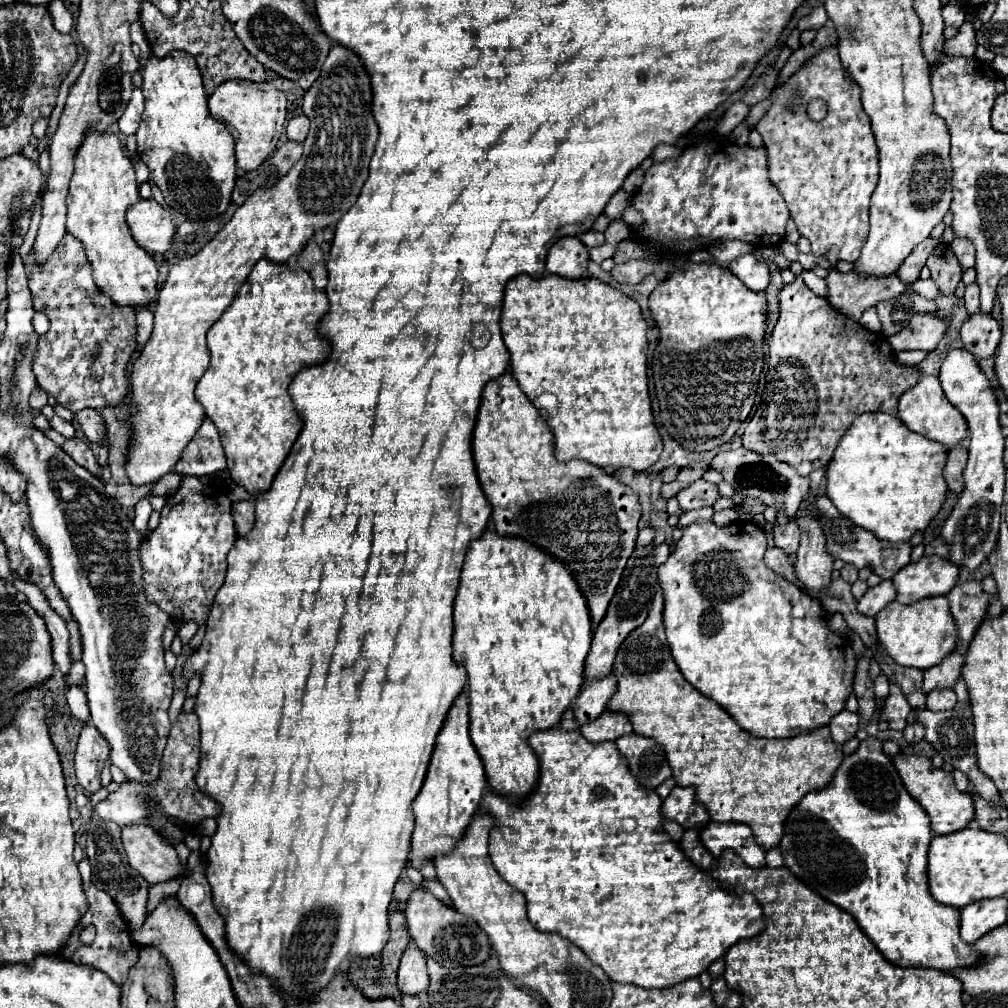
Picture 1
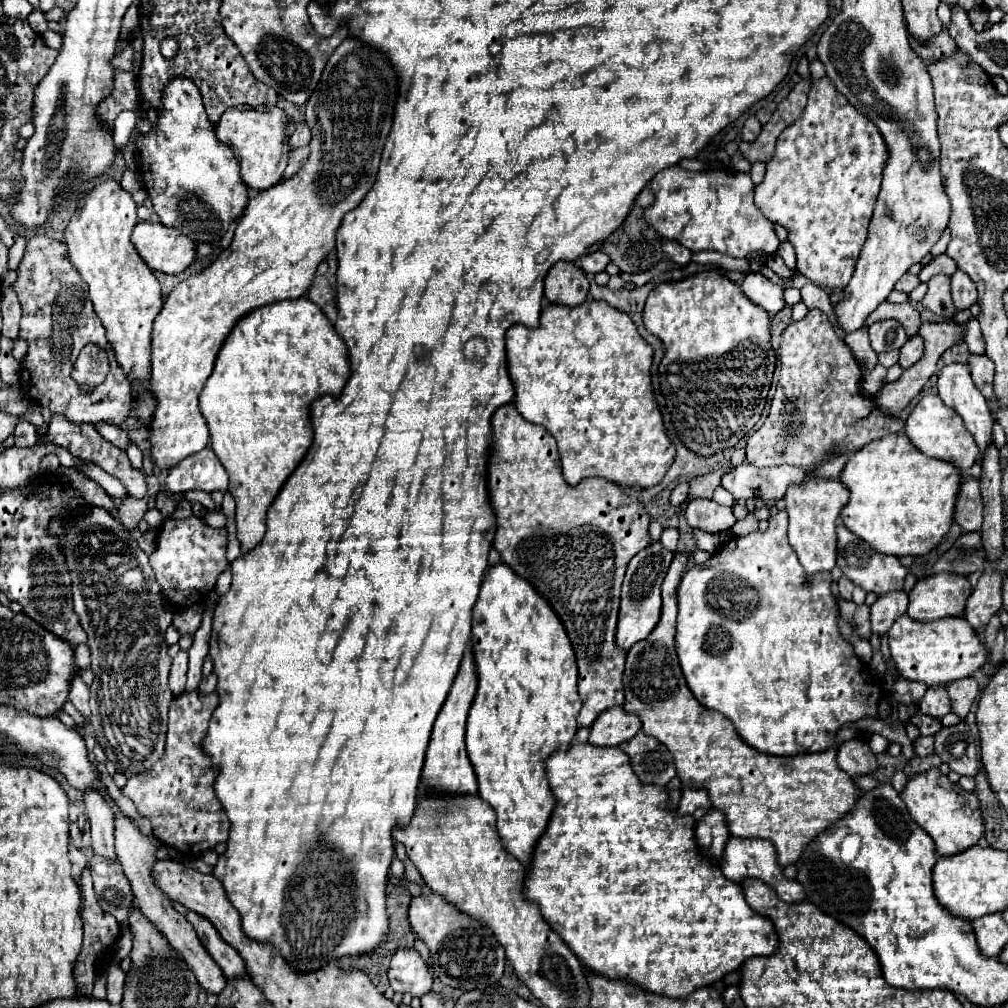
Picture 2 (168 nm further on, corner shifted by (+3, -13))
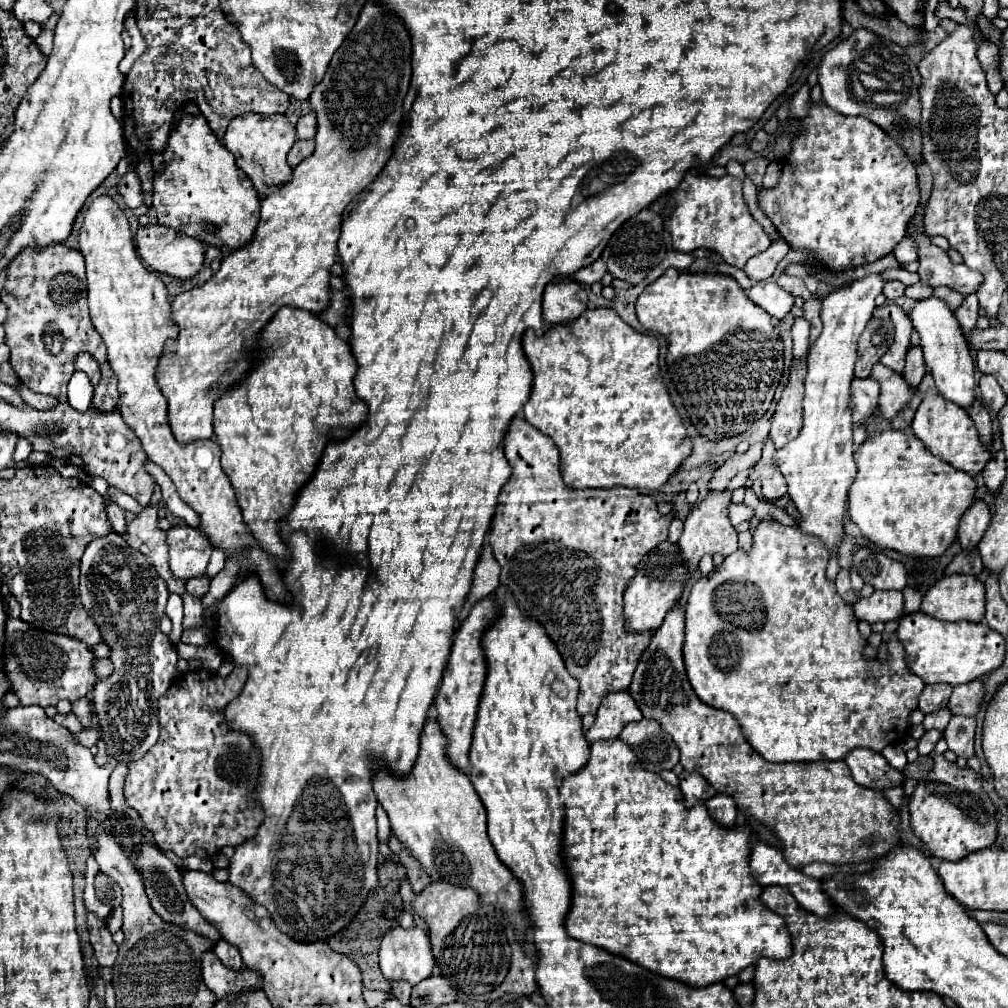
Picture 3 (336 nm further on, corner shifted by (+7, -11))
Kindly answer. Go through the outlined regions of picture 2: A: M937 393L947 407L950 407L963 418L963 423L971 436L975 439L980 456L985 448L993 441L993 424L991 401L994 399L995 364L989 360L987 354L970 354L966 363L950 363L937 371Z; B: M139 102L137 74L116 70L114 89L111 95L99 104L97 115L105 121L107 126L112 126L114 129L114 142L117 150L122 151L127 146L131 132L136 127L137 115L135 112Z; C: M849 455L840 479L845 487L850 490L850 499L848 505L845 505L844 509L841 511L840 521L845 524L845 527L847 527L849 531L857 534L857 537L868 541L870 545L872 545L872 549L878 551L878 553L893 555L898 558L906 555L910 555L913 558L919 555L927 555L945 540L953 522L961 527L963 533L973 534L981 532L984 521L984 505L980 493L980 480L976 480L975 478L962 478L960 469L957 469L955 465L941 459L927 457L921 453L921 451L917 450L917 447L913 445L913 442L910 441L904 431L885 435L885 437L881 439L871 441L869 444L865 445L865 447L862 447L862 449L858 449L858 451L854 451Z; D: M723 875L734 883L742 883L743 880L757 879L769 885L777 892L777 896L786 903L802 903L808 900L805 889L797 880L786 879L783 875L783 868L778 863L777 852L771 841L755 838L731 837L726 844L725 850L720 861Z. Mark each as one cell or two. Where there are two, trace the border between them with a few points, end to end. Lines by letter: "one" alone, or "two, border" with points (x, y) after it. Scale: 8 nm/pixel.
A: two, border (965, 365), (970, 371), (973, 384), (989, 402)
B: two, border (135, 110), (123, 110), (114, 119), (112, 125)
C: two, border (962, 478), (954, 505), (954, 521)
D: one

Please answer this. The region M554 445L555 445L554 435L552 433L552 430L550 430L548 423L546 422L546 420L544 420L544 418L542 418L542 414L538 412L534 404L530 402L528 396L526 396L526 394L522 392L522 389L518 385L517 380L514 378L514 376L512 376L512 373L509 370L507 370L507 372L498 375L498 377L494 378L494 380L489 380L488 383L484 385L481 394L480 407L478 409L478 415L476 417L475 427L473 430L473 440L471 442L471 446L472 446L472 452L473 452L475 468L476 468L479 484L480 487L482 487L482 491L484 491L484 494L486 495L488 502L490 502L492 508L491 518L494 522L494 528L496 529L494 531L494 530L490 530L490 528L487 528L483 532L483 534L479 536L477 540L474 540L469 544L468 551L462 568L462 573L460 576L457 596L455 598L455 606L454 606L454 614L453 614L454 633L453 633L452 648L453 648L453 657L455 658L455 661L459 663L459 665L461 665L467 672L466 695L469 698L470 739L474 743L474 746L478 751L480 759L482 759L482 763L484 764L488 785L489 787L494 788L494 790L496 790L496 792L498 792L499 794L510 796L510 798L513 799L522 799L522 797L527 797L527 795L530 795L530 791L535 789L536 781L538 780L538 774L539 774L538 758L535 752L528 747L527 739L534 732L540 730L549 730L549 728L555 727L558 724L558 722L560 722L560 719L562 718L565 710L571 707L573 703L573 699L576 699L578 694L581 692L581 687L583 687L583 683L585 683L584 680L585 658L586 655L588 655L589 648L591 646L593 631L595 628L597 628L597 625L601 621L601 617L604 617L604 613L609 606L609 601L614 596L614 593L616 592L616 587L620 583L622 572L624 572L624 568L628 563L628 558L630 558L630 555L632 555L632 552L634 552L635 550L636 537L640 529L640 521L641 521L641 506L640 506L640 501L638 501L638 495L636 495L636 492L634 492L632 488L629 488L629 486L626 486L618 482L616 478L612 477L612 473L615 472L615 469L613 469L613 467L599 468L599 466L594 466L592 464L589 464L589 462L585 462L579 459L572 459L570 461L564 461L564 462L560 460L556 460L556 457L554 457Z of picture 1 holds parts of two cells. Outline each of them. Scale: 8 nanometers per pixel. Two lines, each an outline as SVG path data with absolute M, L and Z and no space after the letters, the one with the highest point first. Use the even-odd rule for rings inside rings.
M509 370L484 385L471 446L480 487L492 508L495 532L501 536L519 536L567 564L587 596L592 629L595 629L616 592L628 558L635 550L641 521L640 501L632 488L612 477L613 467L599 468L579 459L556 460L554 445L554 435L548 423Z
M487 528L477 540L469 544L455 598L453 622L453 657L467 672L466 695L469 698L470 739L484 764L488 785L499 794L510 796L513 799L527 797L530 795L530 791L535 789L539 774L538 758L535 752L528 747L527 739L534 732L555 727L560 722L565 710L571 707L573 699L576 699L585 683L585 658L588 655L594 631L587 596L580 589L575 573L572 573L567 564L557 560L556 556L519 536L501 536L501 533Z

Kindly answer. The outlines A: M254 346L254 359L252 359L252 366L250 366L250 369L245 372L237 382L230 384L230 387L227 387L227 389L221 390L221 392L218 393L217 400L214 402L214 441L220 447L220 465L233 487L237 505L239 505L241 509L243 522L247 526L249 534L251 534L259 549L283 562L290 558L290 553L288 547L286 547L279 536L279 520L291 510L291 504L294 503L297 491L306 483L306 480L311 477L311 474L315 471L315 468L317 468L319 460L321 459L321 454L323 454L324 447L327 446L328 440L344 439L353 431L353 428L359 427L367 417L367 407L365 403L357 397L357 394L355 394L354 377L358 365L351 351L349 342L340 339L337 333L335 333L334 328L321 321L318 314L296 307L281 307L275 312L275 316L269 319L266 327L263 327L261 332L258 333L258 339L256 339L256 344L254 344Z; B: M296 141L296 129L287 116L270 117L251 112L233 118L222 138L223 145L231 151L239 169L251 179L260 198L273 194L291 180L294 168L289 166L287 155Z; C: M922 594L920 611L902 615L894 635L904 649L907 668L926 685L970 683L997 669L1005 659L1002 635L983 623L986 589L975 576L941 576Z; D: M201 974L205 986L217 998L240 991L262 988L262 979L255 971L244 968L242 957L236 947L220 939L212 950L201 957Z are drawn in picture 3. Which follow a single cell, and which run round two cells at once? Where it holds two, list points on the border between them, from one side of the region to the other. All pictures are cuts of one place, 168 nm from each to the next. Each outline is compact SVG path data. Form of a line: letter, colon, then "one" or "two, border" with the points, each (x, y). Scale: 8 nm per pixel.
A: one
B: one
C: two, border (919, 611), (941, 620), (982, 622)
D: two, border (213, 949), (216, 956), (226, 966), (238, 971), (243, 967)

